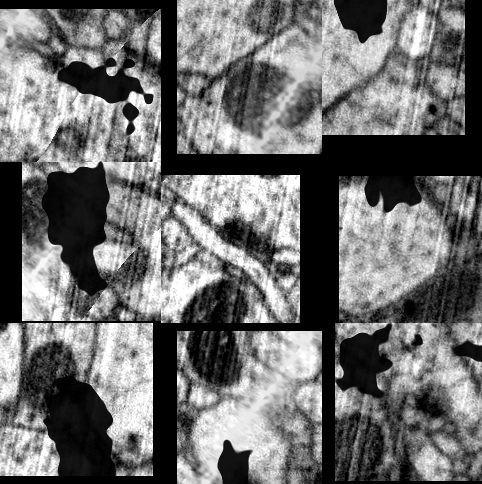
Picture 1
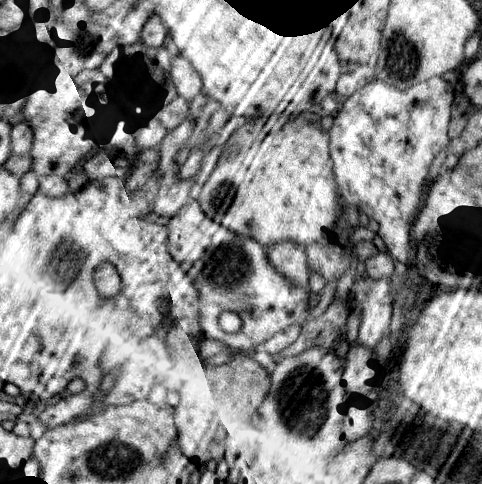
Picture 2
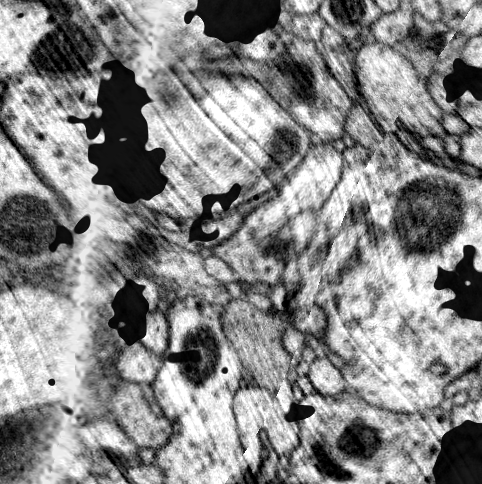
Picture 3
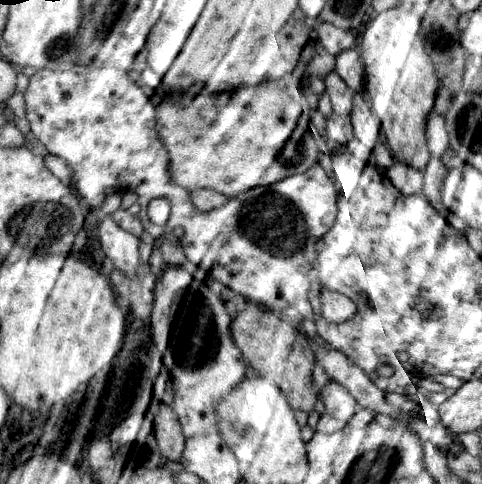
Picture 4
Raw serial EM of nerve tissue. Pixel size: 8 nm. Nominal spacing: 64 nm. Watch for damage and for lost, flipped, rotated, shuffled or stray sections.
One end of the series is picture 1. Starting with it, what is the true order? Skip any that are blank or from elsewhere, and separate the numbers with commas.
1, 4, 2, 3

